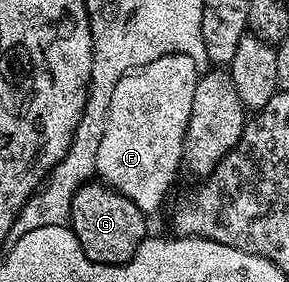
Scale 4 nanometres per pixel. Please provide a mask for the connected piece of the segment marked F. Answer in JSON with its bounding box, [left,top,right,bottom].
[96,54,198,214]

